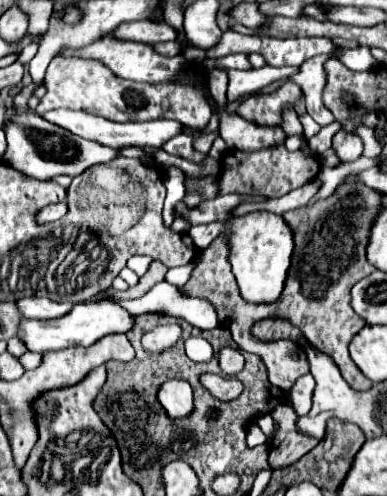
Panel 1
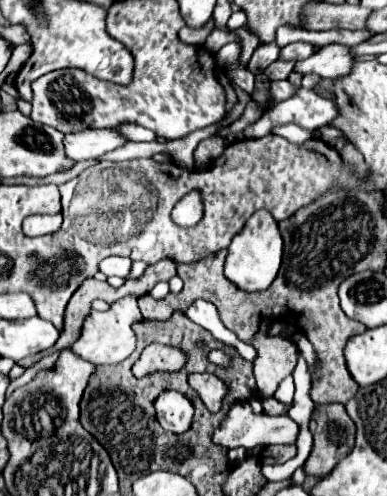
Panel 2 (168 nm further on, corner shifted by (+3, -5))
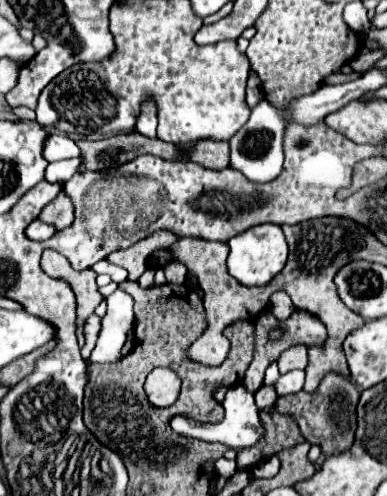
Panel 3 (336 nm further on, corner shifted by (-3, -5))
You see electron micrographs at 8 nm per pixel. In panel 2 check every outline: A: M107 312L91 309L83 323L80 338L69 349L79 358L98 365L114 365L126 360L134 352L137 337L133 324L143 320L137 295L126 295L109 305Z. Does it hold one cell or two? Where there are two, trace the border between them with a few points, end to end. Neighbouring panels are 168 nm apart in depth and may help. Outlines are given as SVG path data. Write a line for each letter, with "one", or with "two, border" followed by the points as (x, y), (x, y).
A: one

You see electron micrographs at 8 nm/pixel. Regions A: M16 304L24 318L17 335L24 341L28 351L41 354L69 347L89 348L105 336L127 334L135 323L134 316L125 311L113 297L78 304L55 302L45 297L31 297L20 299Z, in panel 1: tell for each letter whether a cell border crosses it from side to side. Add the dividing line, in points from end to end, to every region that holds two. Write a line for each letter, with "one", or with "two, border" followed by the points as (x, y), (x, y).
A: two, border (74, 304), (63, 316), (57, 318), (24, 318)

